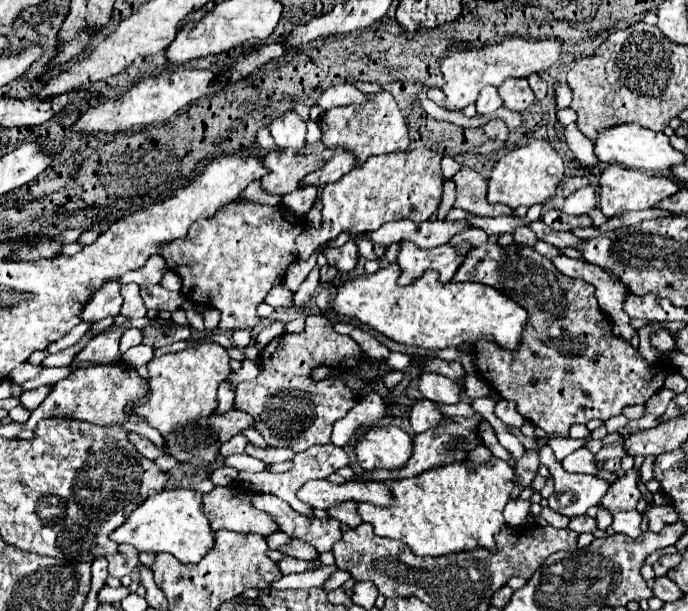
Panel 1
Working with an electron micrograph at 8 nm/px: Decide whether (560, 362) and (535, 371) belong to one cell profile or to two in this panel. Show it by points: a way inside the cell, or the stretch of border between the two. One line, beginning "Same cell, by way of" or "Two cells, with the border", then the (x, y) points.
Same cell, by way of (547, 363)

